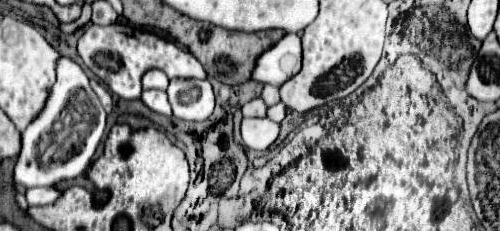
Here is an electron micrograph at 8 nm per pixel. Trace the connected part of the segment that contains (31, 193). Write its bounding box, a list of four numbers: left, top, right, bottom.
[26,187,60,205]

